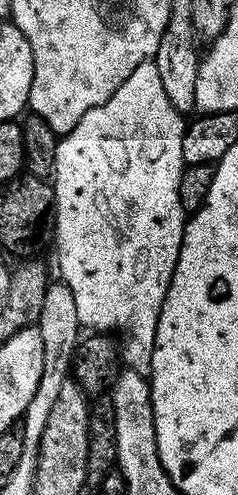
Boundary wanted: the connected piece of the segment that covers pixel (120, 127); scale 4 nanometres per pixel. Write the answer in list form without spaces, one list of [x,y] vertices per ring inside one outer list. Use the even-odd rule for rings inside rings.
[[[151,59],[136,67],[102,106],[86,110],[78,126],[57,139],[54,154],[51,185],[56,196],[54,248],[56,244],[59,279],[74,294],[81,325],[96,334],[117,332],[123,367],[145,378],[152,374],[158,318],[184,237],[186,213],[178,198],[178,186],[186,167],[182,158],[185,127],[185,117],[166,98],[158,66]]]

